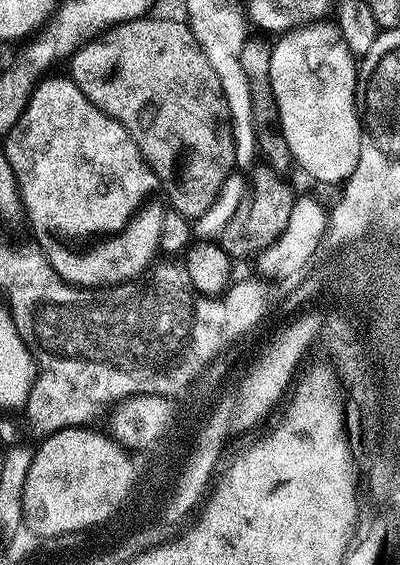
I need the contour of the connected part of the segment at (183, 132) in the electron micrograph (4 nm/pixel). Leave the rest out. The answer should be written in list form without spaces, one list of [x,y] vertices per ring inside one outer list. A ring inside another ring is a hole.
[[[145,16],[135,18],[129,22],[120,22],[116,26],[110,26],[99,36],[93,37],[85,46],[80,47],[70,59],[70,77],[76,83],[82,93],[90,100],[90,104],[94,104],[105,114],[106,117],[112,118],[118,124],[122,124],[122,128],[126,128],[126,132],[134,140],[134,144],[138,148],[138,152],[146,160],[146,164],[154,172],[154,176],[160,182],[160,189],[163,197],[166,199],[167,205],[171,209],[177,210],[182,217],[189,220],[195,220],[202,216],[204,212],[213,204],[215,197],[218,196],[219,188],[222,182],[226,180],[229,173],[234,170],[235,162],[235,142],[232,139],[232,118],[228,114],[228,106],[226,96],[223,95],[222,85],[218,82],[217,73],[210,68],[210,63],[206,60],[206,54],[198,44],[198,40],[194,38],[191,28],[187,21],[181,20],[179,17]]]

